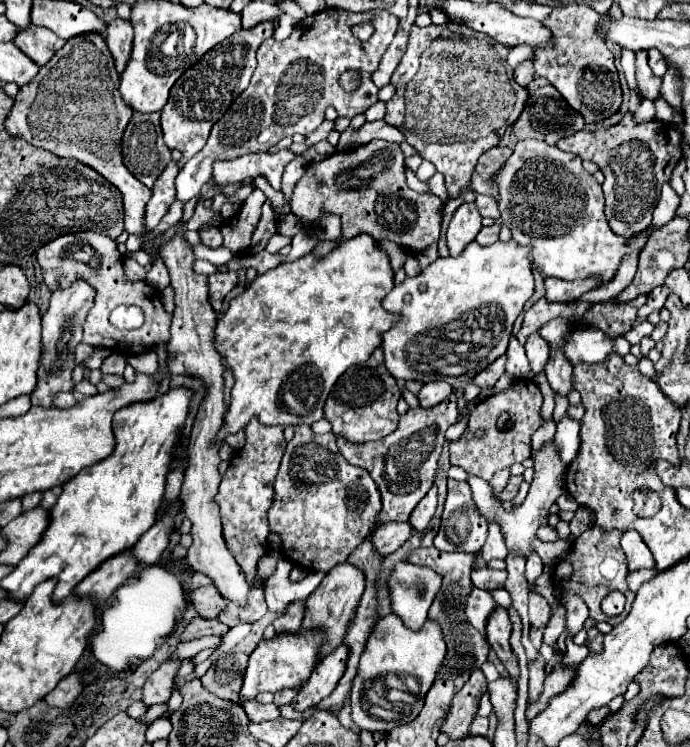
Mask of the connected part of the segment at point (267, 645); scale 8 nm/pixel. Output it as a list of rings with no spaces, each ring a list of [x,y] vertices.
[[[300,632],[300,634],[280,634],[272,640],[262,640],[256,650],[250,654],[248,668],[244,674],[244,682],[240,688],[238,704],[250,702],[256,698],[258,692],[278,692],[282,688],[298,690],[302,682],[308,680],[312,670],[318,664],[318,652],[322,646],[322,636],[314,632]]]

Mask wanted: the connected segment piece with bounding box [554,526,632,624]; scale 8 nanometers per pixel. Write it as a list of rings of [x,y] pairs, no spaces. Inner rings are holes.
[[[592,526],[590,530],[586,530],[582,536],[578,536],[572,544],[572,550],[570,554],[558,562],[556,570],[554,570],[554,586],[560,590],[560,592],[566,592],[566,590],[572,590],[576,592],[578,596],[584,598],[586,606],[590,608],[590,618],[596,618],[596,620],[606,620],[610,624],[618,624],[630,610],[630,606],[626,606],[626,610],[618,616],[618,618],[608,618],[602,610],[600,610],[600,602],[602,598],[612,592],[612,590],[618,590],[622,594],[632,596],[628,584],[626,584],[626,576],[628,576],[628,566],[626,566],[626,556],[620,548],[620,532],[618,530],[602,530],[600,526]]]

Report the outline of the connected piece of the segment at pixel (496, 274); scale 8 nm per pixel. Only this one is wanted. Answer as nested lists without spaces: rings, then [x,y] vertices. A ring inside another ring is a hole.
[[[476,240],[470,242],[464,252],[456,258],[446,256],[432,262],[418,276],[406,278],[398,286],[394,286],[382,301],[383,307],[392,313],[400,314],[400,320],[384,334],[382,350],[388,372],[398,380],[418,380],[432,382],[444,380],[454,390],[466,388],[472,378],[500,358],[512,334],[514,320],[522,312],[526,300],[534,294],[534,278],[532,278],[532,258],[530,248],[520,246],[514,240],[494,242],[492,246],[480,246]],[[410,294],[406,302],[404,296]]]

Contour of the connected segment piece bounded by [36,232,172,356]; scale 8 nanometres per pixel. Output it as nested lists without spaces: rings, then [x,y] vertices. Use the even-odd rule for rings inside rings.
[[[78,232],[78,234],[66,234],[52,244],[46,244],[36,252],[38,264],[44,274],[44,284],[50,292],[68,288],[68,284],[74,284],[76,280],[84,280],[96,288],[96,298],[92,312],[86,316],[84,324],[84,336],[82,342],[96,346],[96,348],[108,348],[112,352],[118,352],[122,356],[130,354],[142,354],[154,348],[154,344],[170,340],[170,314],[166,314],[160,292],[152,288],[146,282],[130,282],[124,276],[124,260],[122,254],[116,248],[116,242],[104,234],[98,232]],[[120,304],[136,304],[144,312],[144,324],[138,330],[118,330],[110,324],[108,314],[120,306]]]

